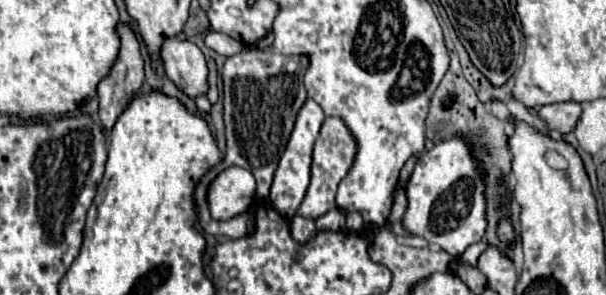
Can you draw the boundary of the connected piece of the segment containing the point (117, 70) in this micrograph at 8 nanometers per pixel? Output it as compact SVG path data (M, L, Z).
M118 23L116 33L120 37L120 49L118 49L118 57L110 69L110 73L98 83L96 91L98 91L98 119L104 125L106 131L110 131L114 127L114 121L118 119L118 113L122 113L122 109L126 107L126 101L130 101L130 93L138 93L142 89L144 83L144 59L140 55L140 41L138 35L132 31L130 23Z

